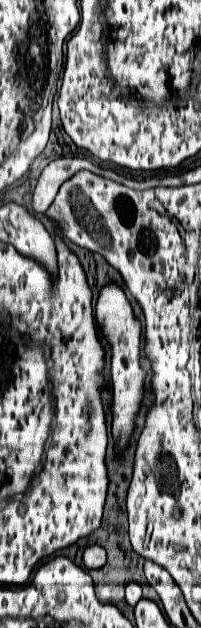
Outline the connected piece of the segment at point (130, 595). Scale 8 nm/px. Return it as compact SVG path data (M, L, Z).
M128 582L126 584L126 602L130 606L136 606L136 602L142 598L142 588L138 582Z

